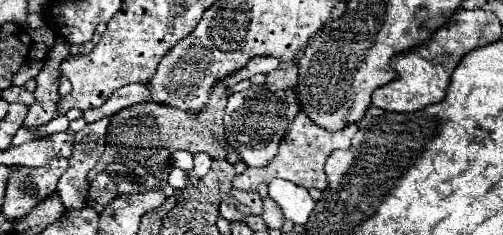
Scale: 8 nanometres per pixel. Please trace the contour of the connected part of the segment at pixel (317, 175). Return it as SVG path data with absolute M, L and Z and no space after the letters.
M299 113L295 117L295 121L291 123L291 131L289 135L281 141L279 145L279 153L275 155L275 159L271 161L271 165L263 167L263 169L245 169L243 175L233 179L233 187L237 189L257 189L259 183L269 183L271 179L287 179L299 187L315 187L319 191L327 189L327 177L323 171L323 165L327 161L327 155L333 153L335 149L347 149L351 137L357 133L357 125L347 125L341 131L335 133L327 133L323 129L315 129L315 125L311 125L311 121L307 121L307 117L303 117L303 113Z

